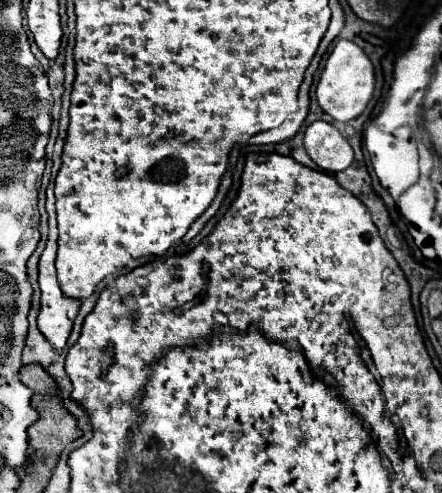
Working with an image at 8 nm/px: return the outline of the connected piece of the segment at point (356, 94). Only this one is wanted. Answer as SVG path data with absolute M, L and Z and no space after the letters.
M337 41L333 53L327 59L327 65L321 73L319 85L317 85L317 103L319 107L331 115L335 121L351 121L363 113L367 107L369 99L373 97L373 87L375 87L375 71L373 63L365 55L365 51L355 45L353 41Z

